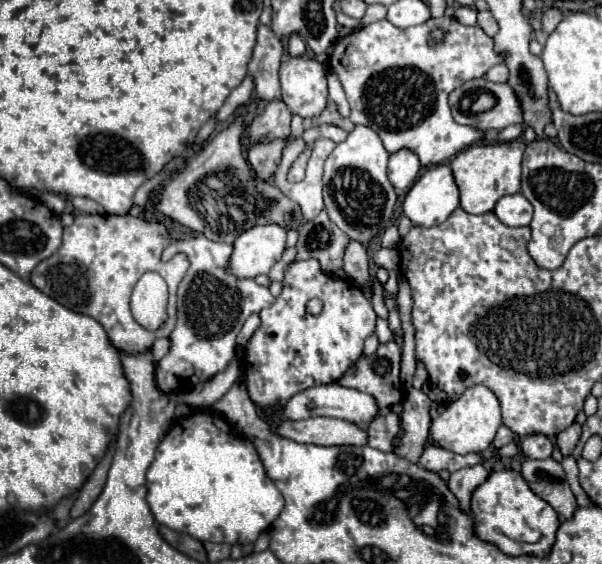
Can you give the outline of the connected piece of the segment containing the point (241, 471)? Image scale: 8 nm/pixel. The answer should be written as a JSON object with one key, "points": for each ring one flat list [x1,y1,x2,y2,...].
{"points":[[196,410,172,426,156,448,156,458,148,468,146,502,158,524,186,532,200,542,216,544,248,544,272,526,284,508,284,498,276,484,266,476,262,460,250,440,240,438,230,424,212,412]]}

